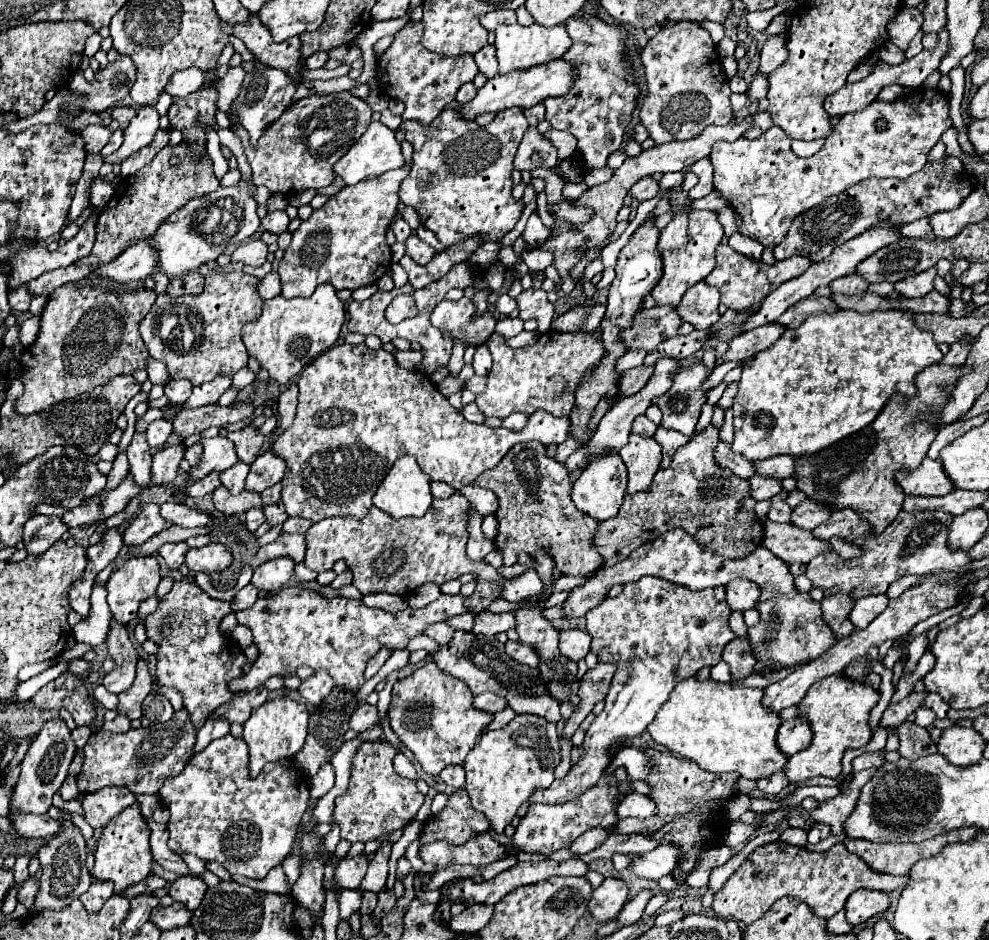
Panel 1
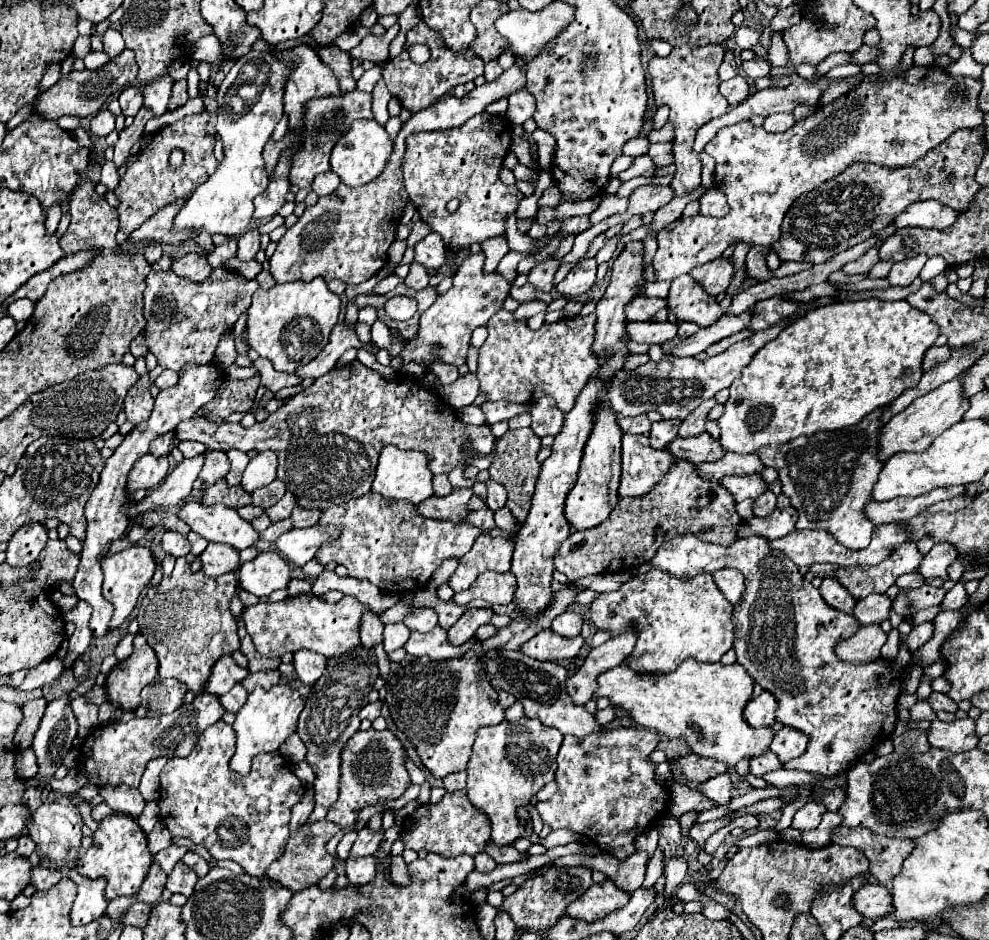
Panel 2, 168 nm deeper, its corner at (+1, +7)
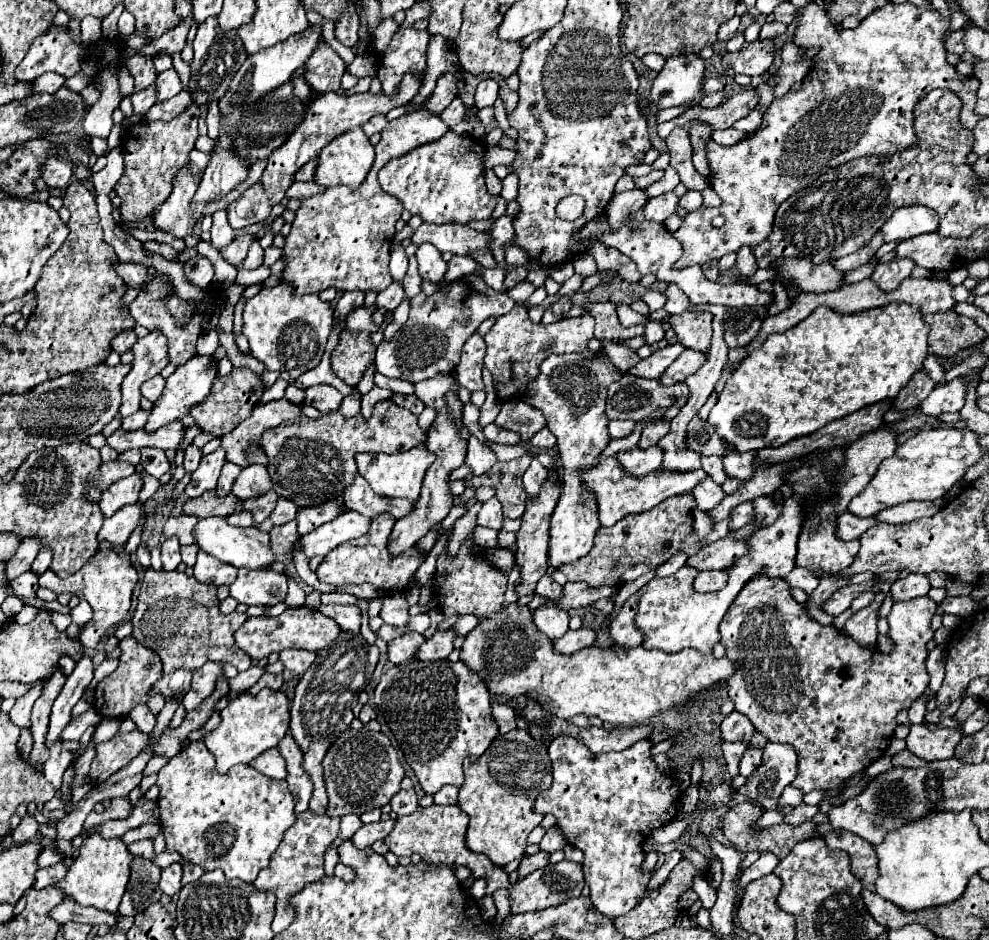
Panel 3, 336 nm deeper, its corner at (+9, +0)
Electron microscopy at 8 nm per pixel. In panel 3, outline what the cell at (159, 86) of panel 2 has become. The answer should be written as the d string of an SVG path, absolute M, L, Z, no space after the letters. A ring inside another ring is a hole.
M169 68L169 70L165 70L157 76L157 100L159 102L167 100L167 98L173 98L181 90L183 90L183 86L181 86L179 74L173 68Z

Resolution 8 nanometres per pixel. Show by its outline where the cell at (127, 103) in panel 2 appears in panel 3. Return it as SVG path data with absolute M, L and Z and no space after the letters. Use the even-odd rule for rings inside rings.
M133 54L133 56L127 60L125 66L127 66L127 70L131 72L131 76L135 78L135 88L137 88L137 90L147 88L147 86L157 78L157 72L155 72L155 66L153 66L153 56Z

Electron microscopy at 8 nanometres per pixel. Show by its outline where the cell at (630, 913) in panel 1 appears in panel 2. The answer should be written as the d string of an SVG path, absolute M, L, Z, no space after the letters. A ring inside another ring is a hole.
M657 849L655 855L653 855L653 859L649 861L643 889L651 889L655 885L655 881L661 877L661 873L663 873L663 853L661 853L661 849Z

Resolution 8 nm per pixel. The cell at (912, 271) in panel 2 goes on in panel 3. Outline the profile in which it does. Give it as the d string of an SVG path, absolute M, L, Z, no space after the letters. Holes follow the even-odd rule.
M895 258L887 264L877 264L871 274L871 280L877 284L877 288L889 292L889 290L895 290L899 286L899 282L911 274L913 268L915 268L913 260Z

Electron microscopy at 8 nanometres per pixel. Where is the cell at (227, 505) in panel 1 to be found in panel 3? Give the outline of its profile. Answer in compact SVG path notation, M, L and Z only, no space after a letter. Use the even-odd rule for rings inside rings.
M205 492L199 498L191 498L183 504L183 514L191 514L197 518L207 516L229 516L237 508L237 498L233 494L227 494L225 498L219 498L215 492Z

